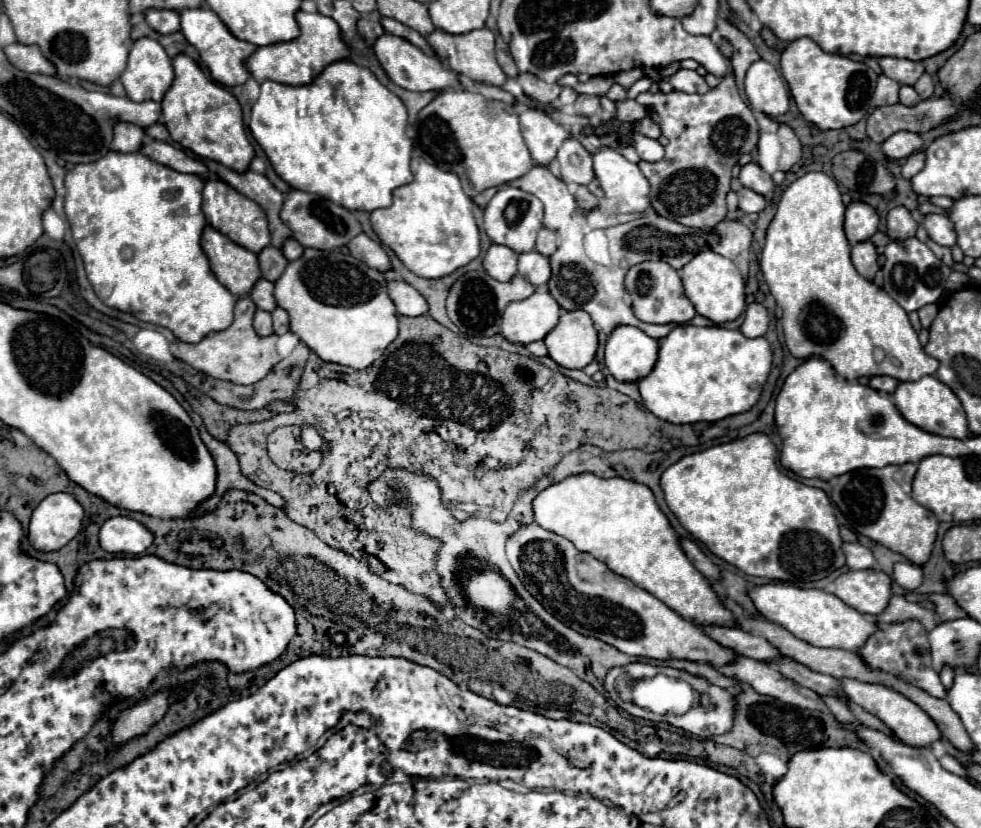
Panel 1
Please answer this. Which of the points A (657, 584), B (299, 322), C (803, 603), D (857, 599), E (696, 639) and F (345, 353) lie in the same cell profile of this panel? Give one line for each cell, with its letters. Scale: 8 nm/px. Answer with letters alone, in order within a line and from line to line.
A
B F
C
D
E

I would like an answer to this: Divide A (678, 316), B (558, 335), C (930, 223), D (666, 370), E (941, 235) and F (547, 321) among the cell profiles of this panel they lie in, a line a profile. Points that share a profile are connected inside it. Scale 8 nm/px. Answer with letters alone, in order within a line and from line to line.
A
B
C E
D
F

